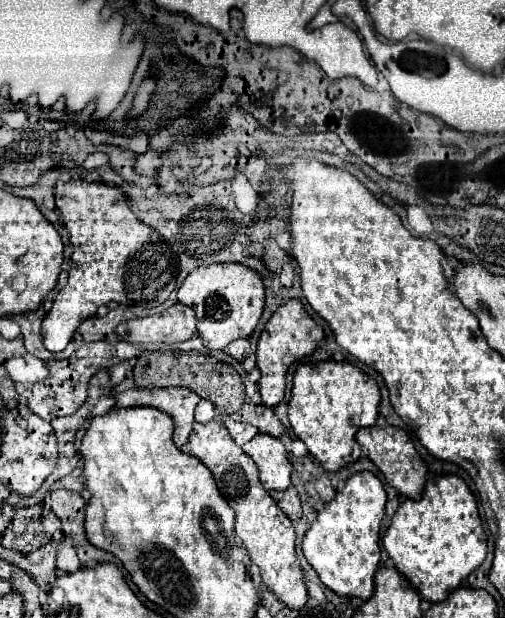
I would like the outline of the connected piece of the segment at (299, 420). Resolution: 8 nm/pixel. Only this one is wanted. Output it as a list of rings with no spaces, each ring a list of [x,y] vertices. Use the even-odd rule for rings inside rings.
[[[323,360],[323,362],[309,362],[301,364],[295,370],[293,378],[293,390],[291,390],[291,400],[289,400],[289,422],[293,432],[297,434],[299,440],[305,442],[307,450],[319,460],[319,464],[327,472],[337,472],[351,462],[359,460],[361,456],[361,446],[355,440],[357,430],[365,426],[373,426],[379,414],[379,386],[373,378],[363,374],[357,366],[349,362],[335,362],[335,360]]]

